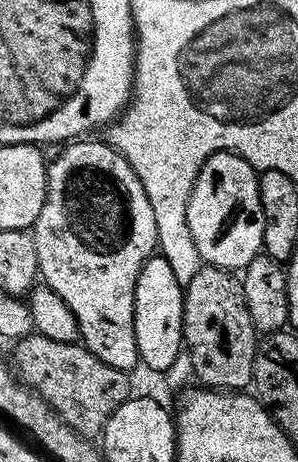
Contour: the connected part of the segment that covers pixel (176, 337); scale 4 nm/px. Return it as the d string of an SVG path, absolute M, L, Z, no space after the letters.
M153 254L141 266L141 274L137 278L135 287L135 337L139 359L144 365L148 364L159 374L166 373L169 366L178 358L183 342L183 293L184 285L177 282L177 274L173 274L173 266L162 254Z

